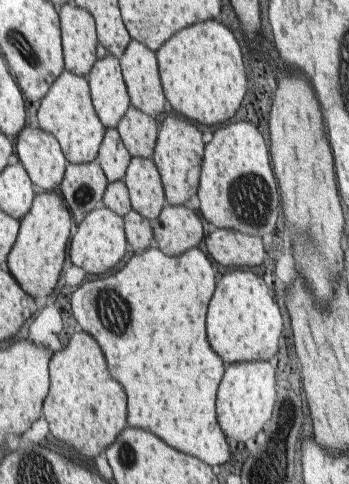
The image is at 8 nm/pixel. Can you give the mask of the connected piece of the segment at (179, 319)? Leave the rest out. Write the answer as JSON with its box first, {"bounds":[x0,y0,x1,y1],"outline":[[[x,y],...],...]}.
{"bounds":[71,245,230,466],"outline":[[[152,245],[148,250],[144,250],[140,254],[134,254],[122,270],[100,278],[100,280],[90,280],[78,285],[76,291],[72,294],[71,306],[72,314],[77,320],[79,330],[88,332],[90,336],[96,336],[96,340],[100,340],[100,346],[104,348],[104,356],[108,356],[107,365],[111,371],[111,375],[126,389],[127,395],[127,419],[128,427],[143,428],[148,432],[155,433],[160,437],[160,440],[167,441],[172,448],[179,449],[180,452],[188,453],[190,456],[199,457],[201,461],[206,462],[211,466],[222,465],[224,462],[230,460],[230,446],[226,440],[226,433],[218,426],[218,416],[216,416],[216,399],[220,382],[222,382],[222,374],[224,374],[224,364],[222,359],[212,348],[211,341],[208,340],[206,334],[206,315],[208,304],[215,296],[214,292],[214,264],[212,260],[198,248],[192,248],[191,251],[184,252],[182,256],[168,256],[167,253],[162,252],[158,247]]]}

